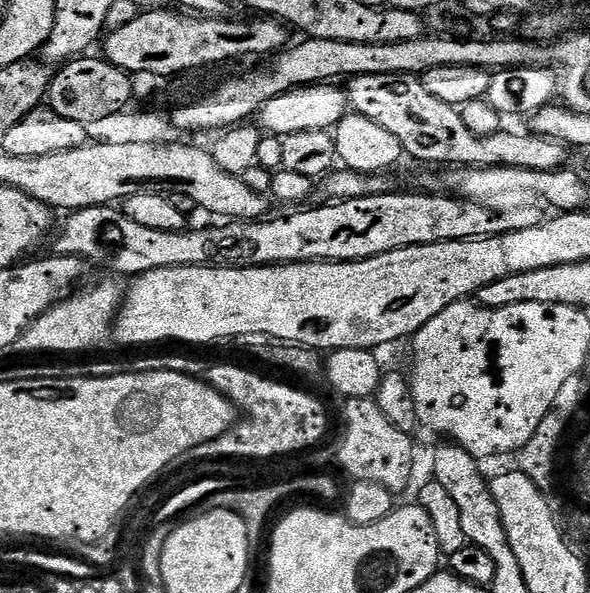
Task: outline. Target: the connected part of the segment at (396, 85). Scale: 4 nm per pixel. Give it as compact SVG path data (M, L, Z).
M363 74L354 76L348 81L347 95L349 108L363 118L371 118L371 122L379 122L383 130L395 134L401 143L401 151L406 157L414 156L422 160L425 166L476 166L478 168L490 168L491 166L513 166L526 168L527 170L547 170L560 172L566 167L569 160L570 145L561 140L552 140L546 136L534 136L526 134L520 136L517 132L502 130L491 136L476 136L463 126L463 118L460 111L454 105L447 102L439 102L435 94L423 86L423 82L417 76L407 74Z

